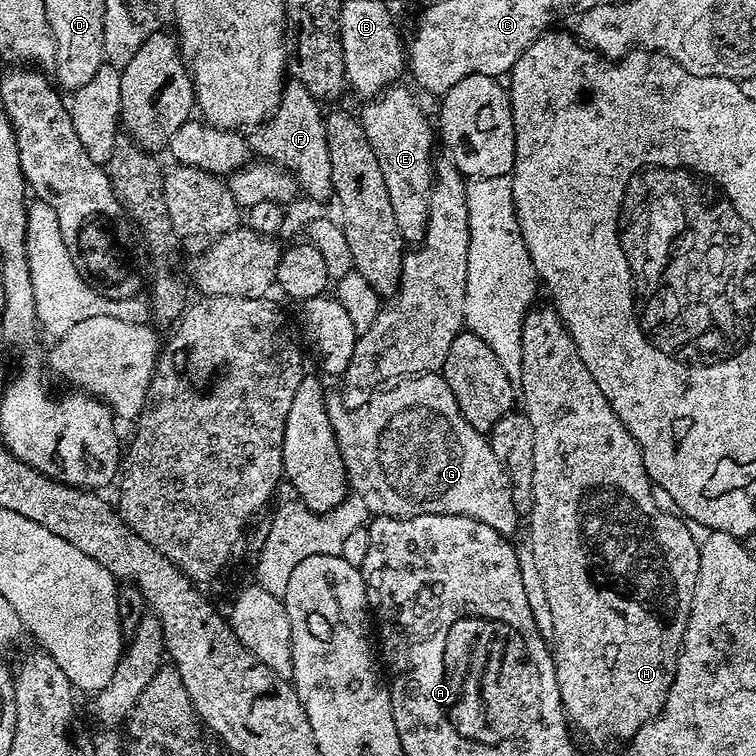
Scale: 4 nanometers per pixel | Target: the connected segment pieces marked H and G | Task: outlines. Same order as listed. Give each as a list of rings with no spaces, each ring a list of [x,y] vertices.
[[[551,306],[540,307],[531,308],[522,326],[522,378],[518,381],[518,392],[519,395],[520,392],[524,395],[522,411],[527,416],[530,426],[534,426],[534,502],[530,513],[532,519],[530,543],[534,550],[534,562],[538,562],[538,574],[542,574],[542,586],[546,586],[550,615],[554,618],[554,659],[558,690],[569,721],[575,729],[577,726],[590,743],[612,744],[615,740],[628,742],[643,724],[660,715],[668,698],[668,691],[676,674],[676,663],[680,658],[680,648],[684,645],[688,615],[694,598],[700,545],[697,537],[692,537],[693,529],[679,515],[671,516],[656,505],[656,500],[652,497],[654,485],[648,476],[638,442],[616,417],[606,394],[598,390],[598,382],[594,382],[590,370],[586,370],[586,362],[582,362],[578,346],[574,346],[574,338],[568,333],[568,327],[564,325],[556,309]]]
[[[428,372],[425,376],[409,376],[403,380],[395,381],[391,386],[381,387],[379,390],[373,391],[369,396],[372,397],[357,412],[348,412],[347,406],[342,401],[334,400],[334,398],[329,399],[328,417],[332,423],[332,429],[336,432],[340,457],[344,463],[344,472],[348,475],[351,491],[366,502],[366,506],[373,517],[393,516],[399,520],[405,520],[422,514],[458,514],[459,516],[469,516],[478,522],[486,522],[486,526],[498,530],[500,536],[512,538],[512,535],[516,532],[518,513],[514,502],[510,498],[504,468],[500,465],[500,459],[496,457],[496,451],[493,450],[489,437],[483,432],[474,430],[474,426],[470,426],[470,422],[466,422],[466,418],[454,398],[454,390],[450,390],[450,386],[445,382],[443,375]]]

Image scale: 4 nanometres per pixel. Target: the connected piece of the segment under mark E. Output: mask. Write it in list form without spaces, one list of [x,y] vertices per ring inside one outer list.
[[[400,87],[385,88],[381,95],[369,99],[365,103],[368,105],[358,112],[358,119],[362,130],[366,130],[370,150],[374,150],[374,158],[378,158],[378,170],[382,170],[382,178],[386,178],[386,190],[390,190],[390,202],[394,206],[394,218],[398,221],[398,230],[403,234],[405,241],[419,242],[424,239],[424,231],[428,225],[428,207],[434,175],[434,159],[432,160],[434,124],[433,121],[432,124],[428,121],[428,116],[420,109],[419,102],[406,89]]]

